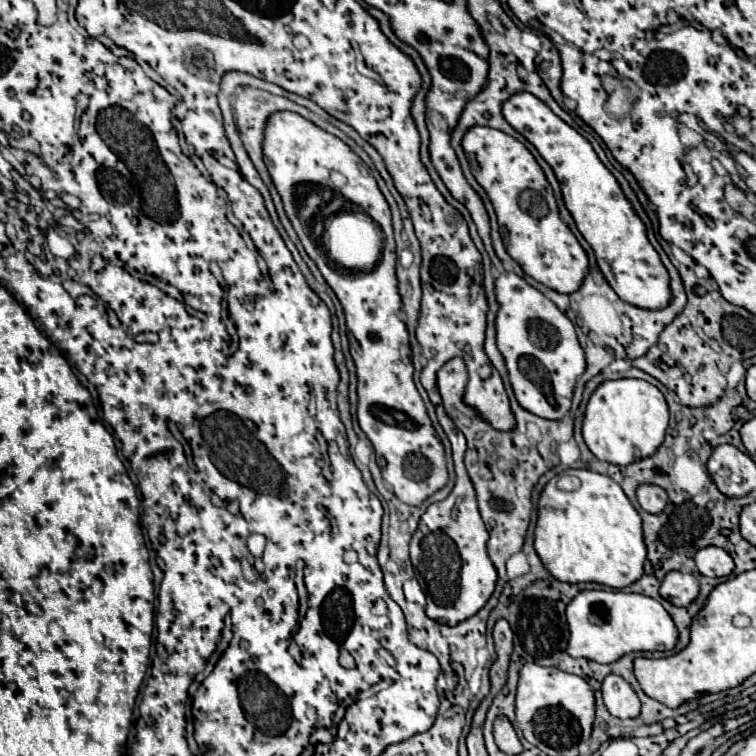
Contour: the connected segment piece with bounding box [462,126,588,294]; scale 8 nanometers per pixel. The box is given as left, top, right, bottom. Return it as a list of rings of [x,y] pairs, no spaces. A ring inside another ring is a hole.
[[[490,126],[468,128],[462,138],[462,148],[472,176],[486,190],[496,210],[506,252],[540,284],[564,294],[578,290],[588,270],[588,256],[562,222],[552,188],[530,150],[516,138]]]

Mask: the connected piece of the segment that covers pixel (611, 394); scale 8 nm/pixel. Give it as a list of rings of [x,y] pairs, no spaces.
[[[618,378],[602,382],[586,404],[582,436],[590,452],[604,462],[626,466],[638,458],[654,454],[668,428],[668,404],[664,394],[650,382]]]

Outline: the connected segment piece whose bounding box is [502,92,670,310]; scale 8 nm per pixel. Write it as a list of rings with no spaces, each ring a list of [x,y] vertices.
[[[530,92],[512,94],[502,104],[502,114],[506,122],[526,136],[540,156],[552,166],[556,178],[560,180],[564,204],[580,234],[592,246],[598,266],[602,274],[606,274],[610,286],[614,286],[614,292],[620,298],[626,298],[632,306],[646,306],[650,310],[666,306],[666,302],[670,302],[668,272],[660,262],[658,252],[648,242],[642,220],[622,194],[612,172],[596,156],[592,144]]]

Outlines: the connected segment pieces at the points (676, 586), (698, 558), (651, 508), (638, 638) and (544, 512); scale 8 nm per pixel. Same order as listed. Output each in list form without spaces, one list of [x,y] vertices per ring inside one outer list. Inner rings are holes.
[[[668,572],[660,586],[660,596],[674,606],[688,606],[700,592],[700,584],[692,574],[684,572]]]
[[[706,546],[694,556],[696,568],[704,576],[728,576],[734,570],[734,562],[726,550],[718,546]]]
[[[640,484],[636,490],[636,498],[638,498],[638,504],[650,514],[660,514],[668,500],[666,492],[654,484]]]
[[[582,590],[566,608],[570,640],[568,654],[572,658],[588,658],[598,664],[616,662],[628,652],[672,650],[678,630],[664,606],[644,594],[628,594],[618,590]]]
[[[566,470],[566,474],[561,475],[559,479],[558,476],[552,478],[540,494],[538,522],[534,528],[534,548],[542,564],[560,582],[570,584],[596,582],[612,588],[630,586],[642,576],[642,564],[646,560],[646,546],[642,540],[642,518],[638,516],[638,512],[622,492],[622,488],[612,478],[592,470]]]

